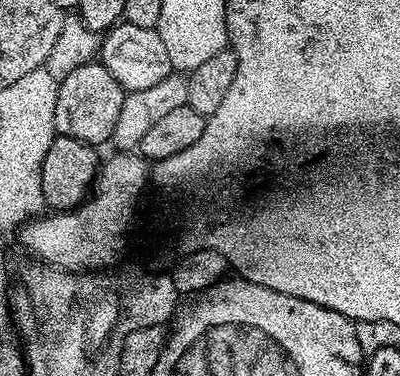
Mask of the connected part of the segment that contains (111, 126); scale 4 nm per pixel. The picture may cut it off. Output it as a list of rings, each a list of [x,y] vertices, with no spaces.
[[[91,63],[76,67],[66,77],[61,78],[58,83],[58,94],[56,95],[56,119],[54,120],[55,134],[80,139],[84,143],[95,147],[102,147],[105,141],[109,142],[116,131],[116,122],[120,116],[120,107],[124,107],[124,99],[127,92],[122,85],[112,77],[111,71],[108,71],[101,63]]]

